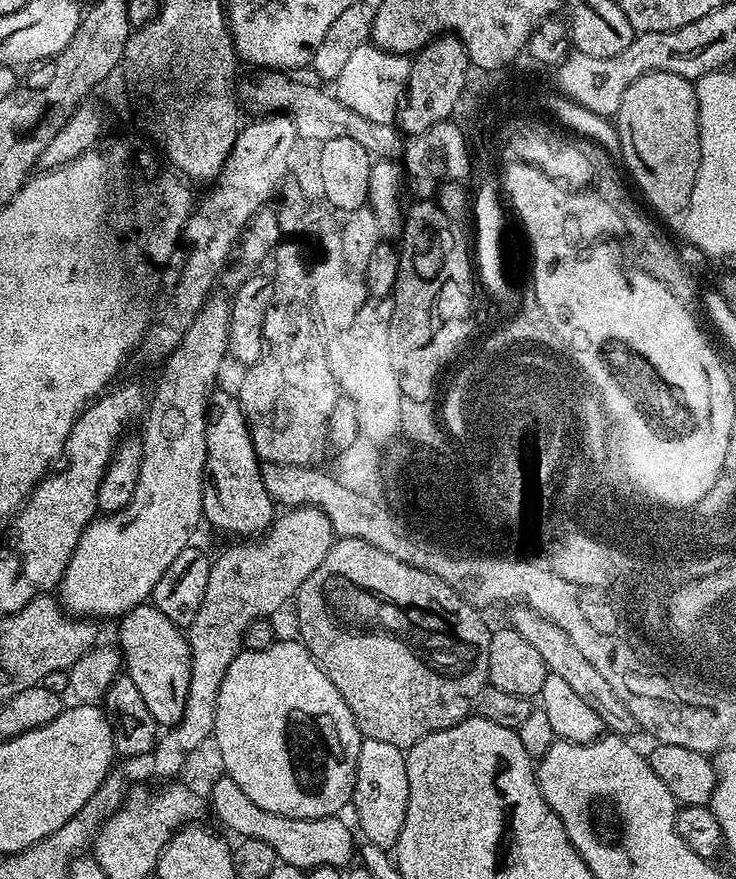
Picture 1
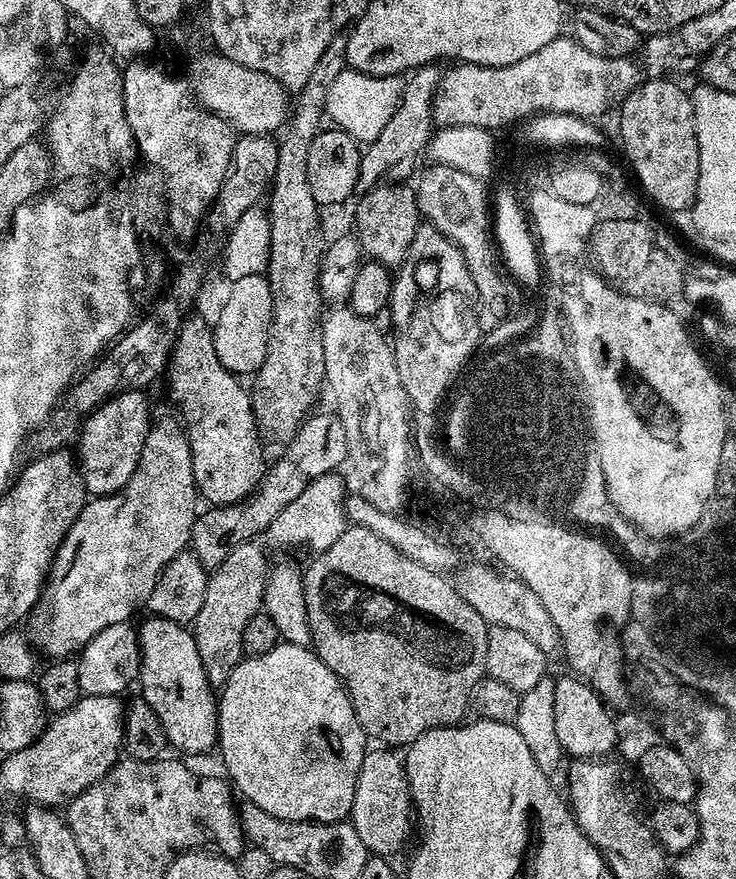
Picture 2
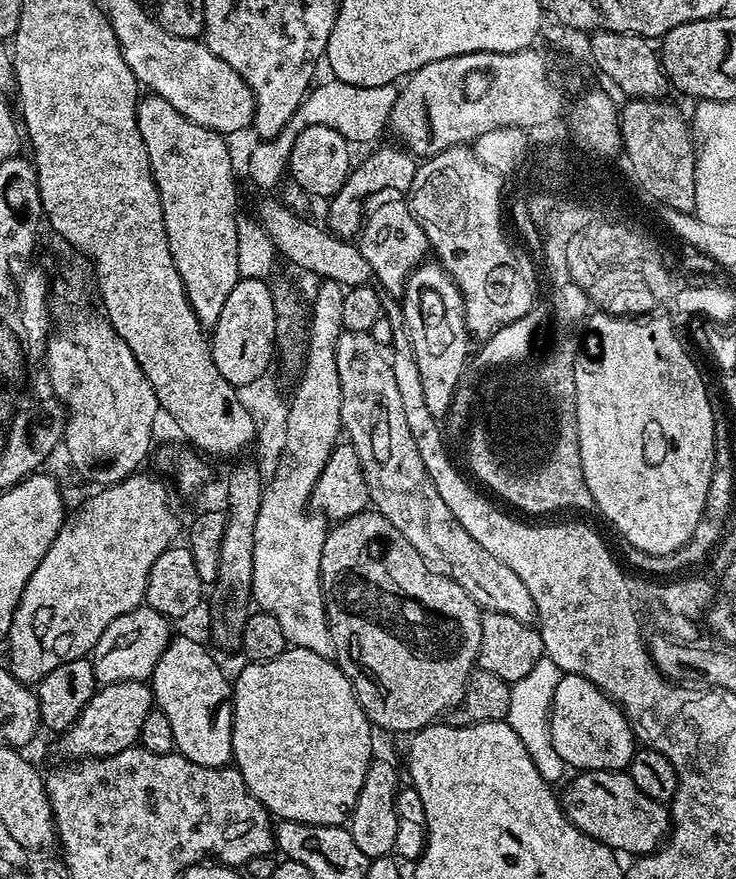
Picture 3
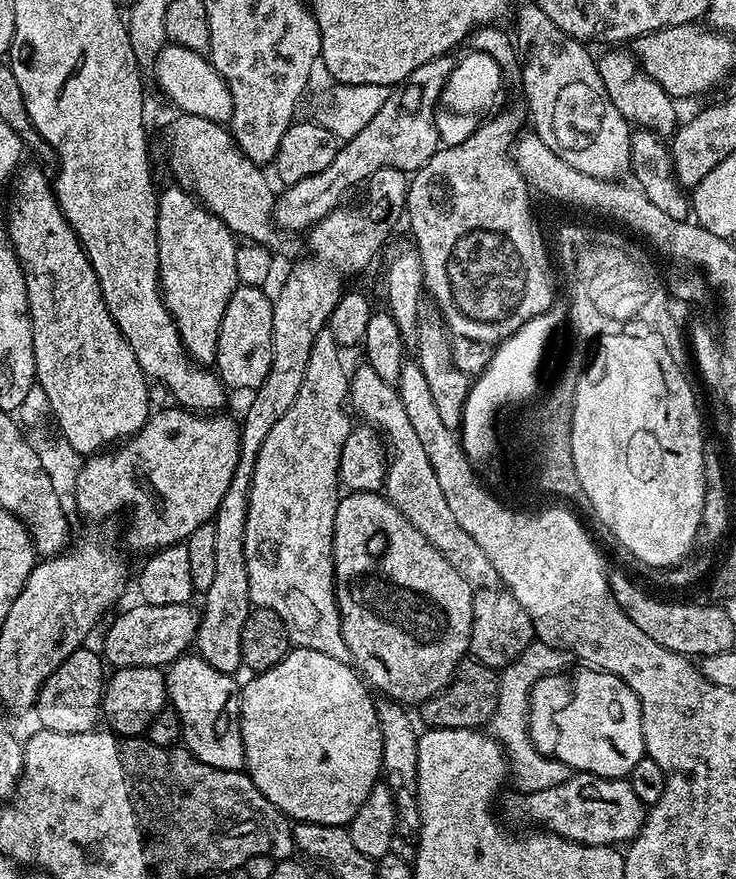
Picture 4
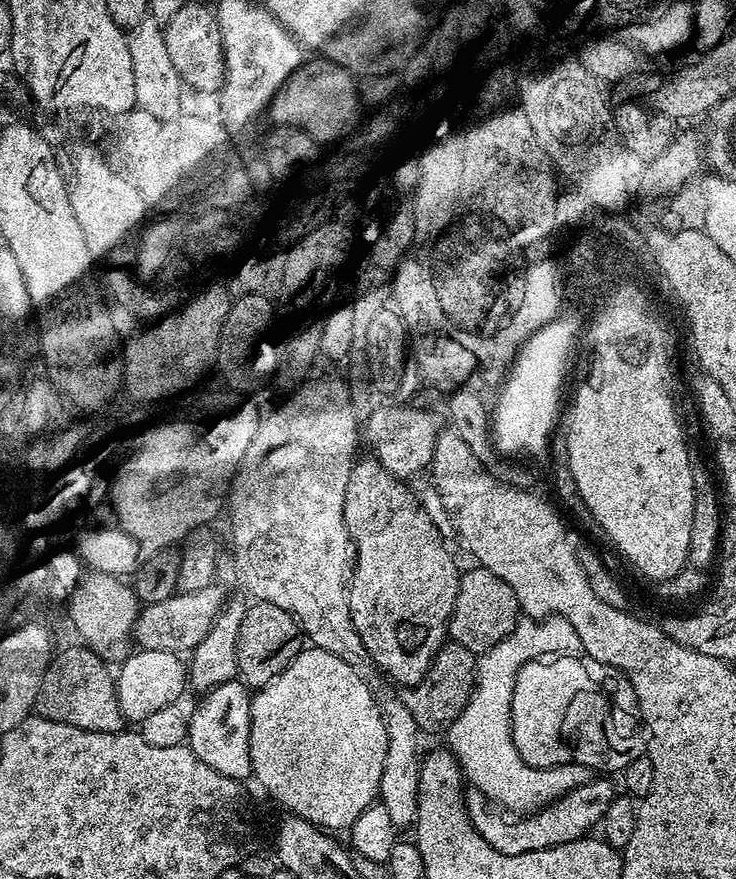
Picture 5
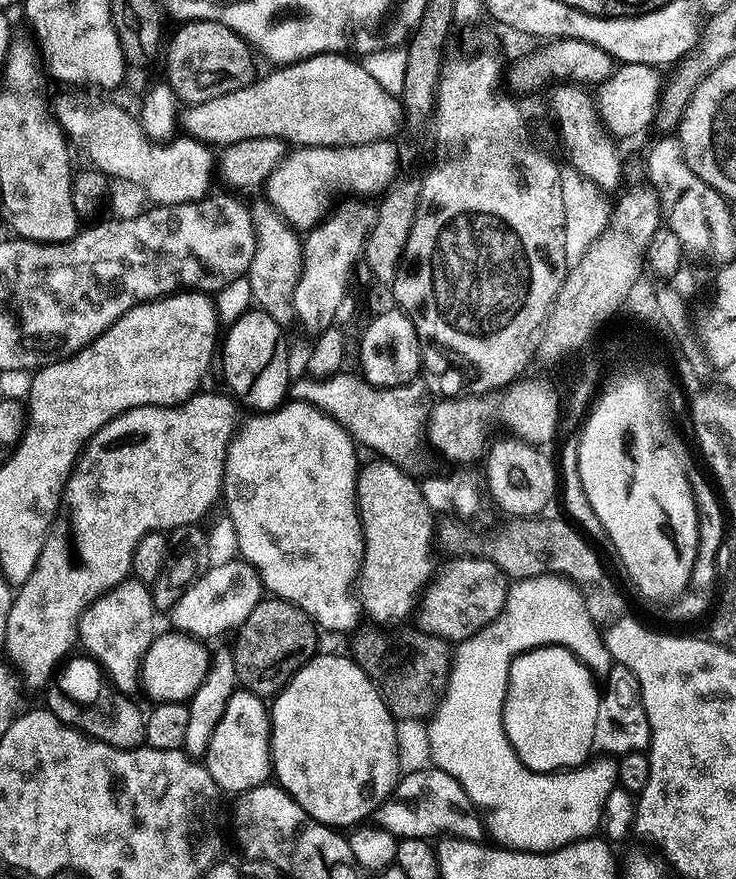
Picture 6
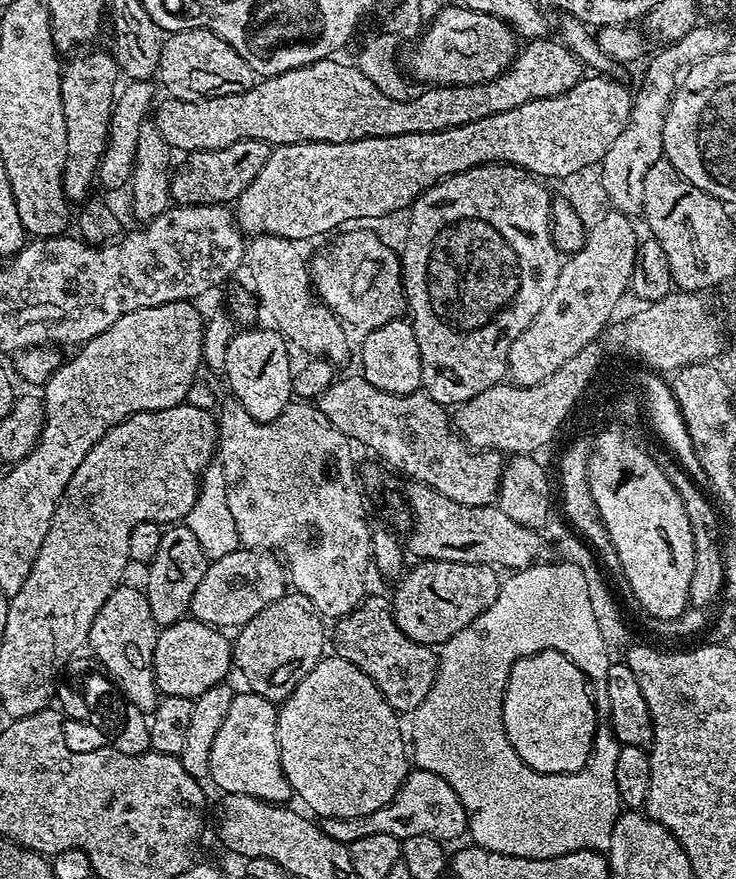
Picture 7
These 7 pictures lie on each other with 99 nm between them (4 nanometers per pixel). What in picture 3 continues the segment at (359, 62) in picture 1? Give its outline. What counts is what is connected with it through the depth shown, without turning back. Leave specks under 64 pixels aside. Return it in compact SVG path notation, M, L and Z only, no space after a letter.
M328 78L325 84L317 83L304 97L298 106L300 116L296 116L296 124L288 128L288 132L300 132L306 126L330 126L330 130L338 130L342 138L353 145L371 145L380 131L385 131L388 125L390 110L394 110L396 84L386 86L354 86L335 78Z

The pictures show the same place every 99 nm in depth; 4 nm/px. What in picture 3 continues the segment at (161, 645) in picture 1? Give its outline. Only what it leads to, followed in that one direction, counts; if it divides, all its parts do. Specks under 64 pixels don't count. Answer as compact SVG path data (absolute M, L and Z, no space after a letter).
M173 635L166 650L158 658L150 677L150 687L155 707L170 721L170 730L174 734L175 751L190 762L207 768L227 768L232 759L232 684L224 677L220 664L199 644L188 636Z

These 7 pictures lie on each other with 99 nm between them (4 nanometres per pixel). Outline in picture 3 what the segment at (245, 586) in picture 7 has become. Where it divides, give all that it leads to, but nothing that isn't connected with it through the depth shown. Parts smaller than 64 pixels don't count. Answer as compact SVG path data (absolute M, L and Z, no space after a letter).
M147 606L130 610L122 614L122 618L114 618L114 622L110 622L106 630L102 630L102 638L98 638L90 653L97 685L127 680L147 681L154 666L158 666L162 650L166 650L168 641L174 635L174 629L168 624L171 624L169 617L158 614L158 610Z

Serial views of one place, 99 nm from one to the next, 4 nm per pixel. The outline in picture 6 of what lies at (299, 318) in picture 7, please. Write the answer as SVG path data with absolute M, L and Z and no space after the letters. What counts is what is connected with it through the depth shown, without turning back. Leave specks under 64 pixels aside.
M266 198L251 201L250 211L256 231L256 250L254 262L250 262L248 267L247 278L250 282L250 290L253 291L255 307L261 312L270 314L270 318L275 320L291 321L293 319L292 295L300 277L301 233L293 228Z

